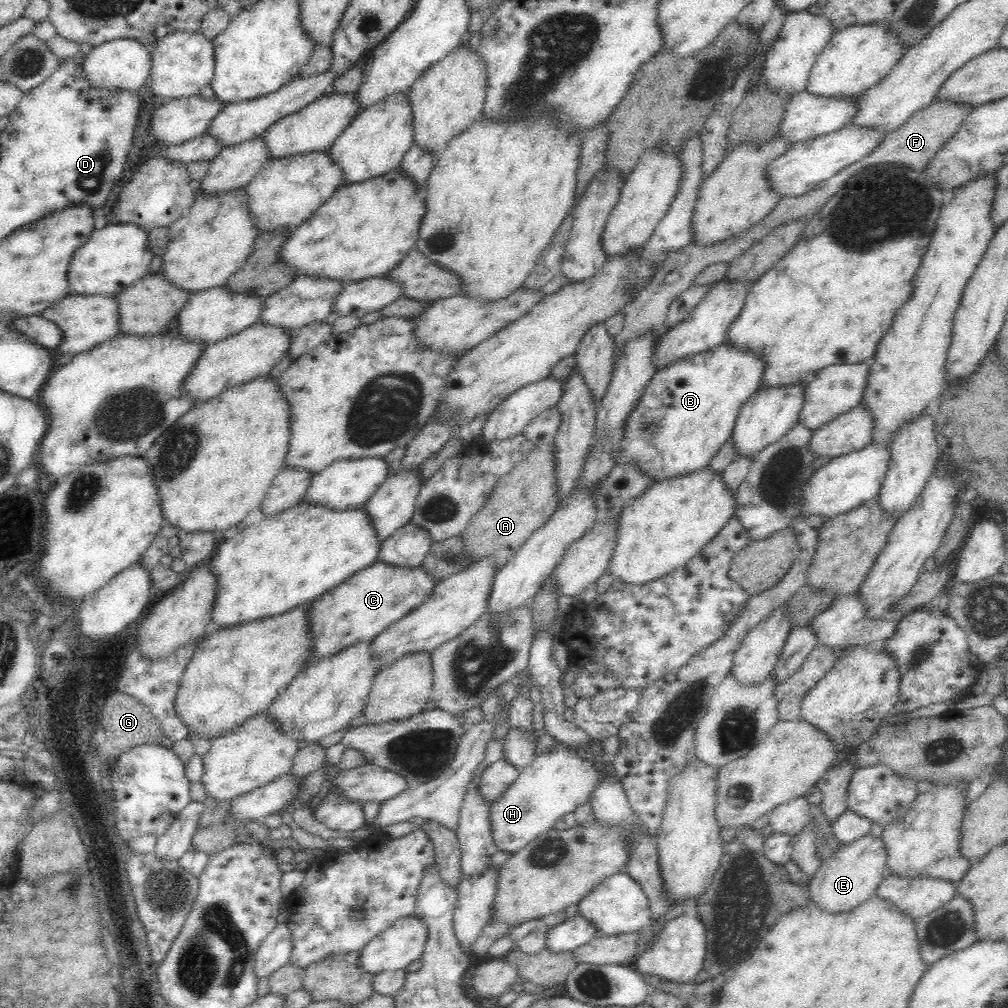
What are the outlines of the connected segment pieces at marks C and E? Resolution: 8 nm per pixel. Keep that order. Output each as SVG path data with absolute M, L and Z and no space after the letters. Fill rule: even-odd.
M378 560L355 572L342 584L312 601L310 623L316 646L310 661L331 655L358 641L375 638L393 622L418 608L434 592L438 583L436 577L422 565L406 567Z
M872 832L843 844L836 852L823 859L818 870L810 878L808 887L810 900L832 912L845 911L866 900L878 888L887 873L887 844L880 836Z

